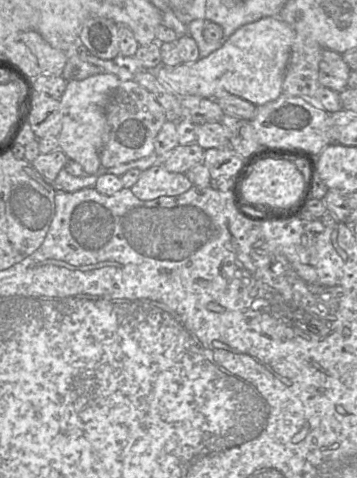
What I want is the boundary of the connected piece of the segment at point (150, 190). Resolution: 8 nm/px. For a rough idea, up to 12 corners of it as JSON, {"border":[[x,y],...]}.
{"border":[[154,165],[130,188],[141,200],[192,188],[185,174]]}

